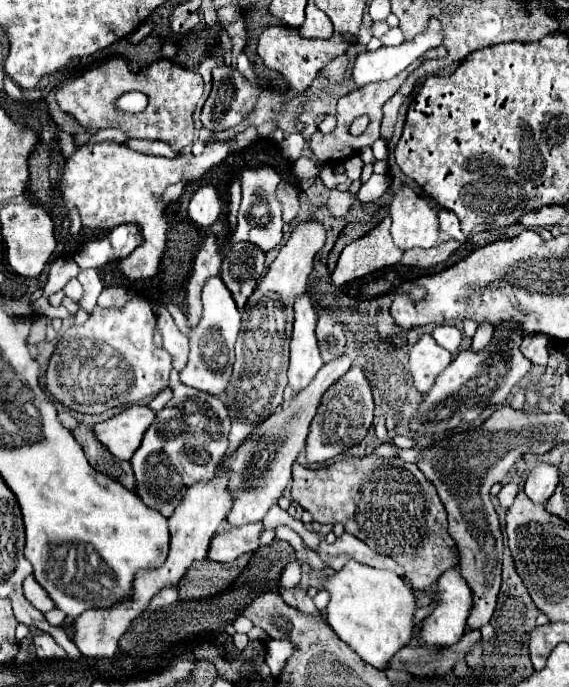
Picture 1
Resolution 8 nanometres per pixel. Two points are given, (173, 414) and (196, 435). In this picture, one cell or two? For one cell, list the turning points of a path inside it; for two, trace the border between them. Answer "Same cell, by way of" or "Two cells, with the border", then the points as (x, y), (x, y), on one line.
Same cell, by way of (189, 429)

